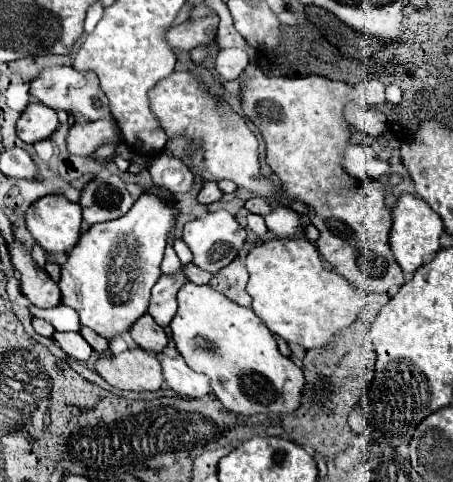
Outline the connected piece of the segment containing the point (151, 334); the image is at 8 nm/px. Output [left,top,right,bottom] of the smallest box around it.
[130,314,168,352]

